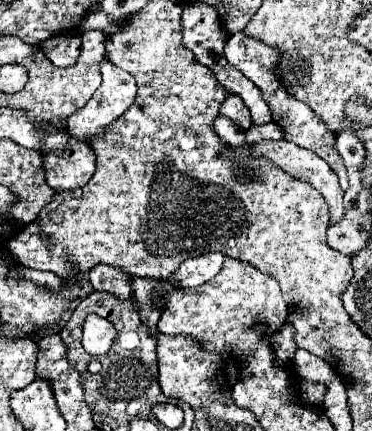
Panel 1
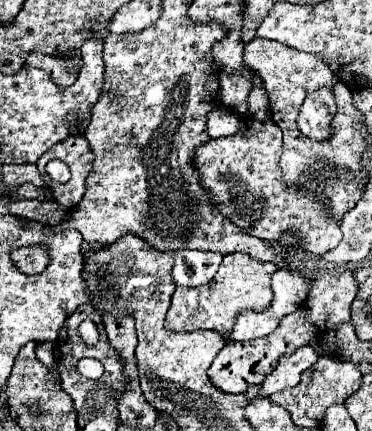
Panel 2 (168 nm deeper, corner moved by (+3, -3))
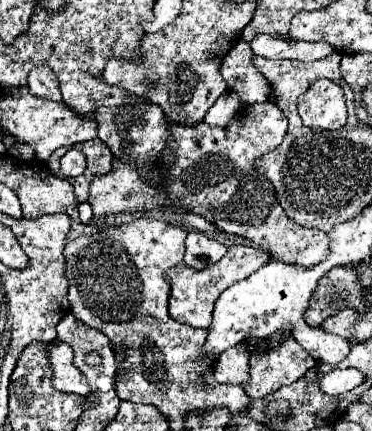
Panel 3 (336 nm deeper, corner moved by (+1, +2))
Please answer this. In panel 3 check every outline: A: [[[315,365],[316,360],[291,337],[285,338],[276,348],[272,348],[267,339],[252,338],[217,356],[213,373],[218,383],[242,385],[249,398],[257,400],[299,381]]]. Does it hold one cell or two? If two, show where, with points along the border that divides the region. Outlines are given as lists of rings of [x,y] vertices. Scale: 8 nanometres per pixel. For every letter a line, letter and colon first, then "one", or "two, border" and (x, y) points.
A: two, border (244, 343), (249, 350), (248, 378), (241, 384)

